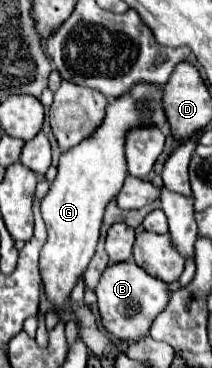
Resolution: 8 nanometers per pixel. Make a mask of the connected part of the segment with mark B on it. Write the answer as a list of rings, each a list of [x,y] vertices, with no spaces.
[[[135,261],[109,265],[101,275],[95,293],[103,327],[117,339],[127,339],[127,341],[139,341],[141,337],[145,337],[149,333],[153,319],[165,309],[165,303],[169,301],[167,285],[147,275]]]

